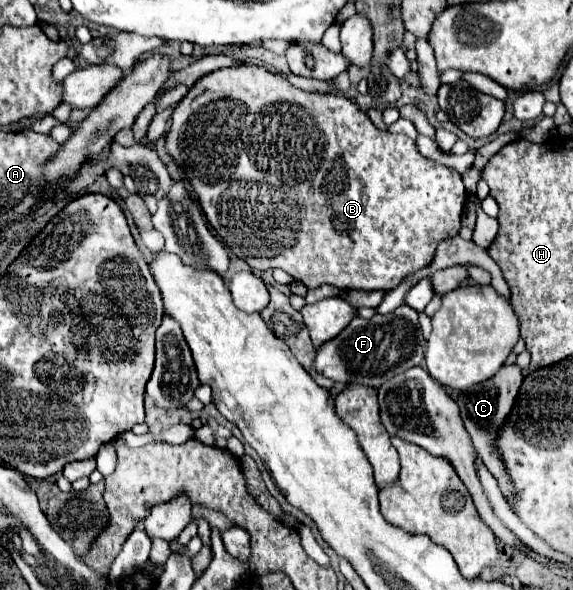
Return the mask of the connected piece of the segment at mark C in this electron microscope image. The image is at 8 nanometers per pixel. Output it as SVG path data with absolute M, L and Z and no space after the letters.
M511 363L511 365L503 365L499 369L499 373L495 373L489 381L477 385L477 387L471 387L469 391L463 391L457 399L459 403L459 409L461 409L461 419L465 423L465 429L471 437L471 443L475 447L475 451L481 455L483 463L487 465L487 469L495 475L497 483L499 483L499 489L503 495L511 495L511 483L509 483L509 477L507 473L503 471L503 463L501 459L495 455L495 449L493 449L493 439L495 439L495 431L499 431L499 427L503 425L503 419L509 415L511 407L513 407L513 401L519 393L519 387L521 387L521 381L523 381L523 373L519 369L519 365Z

